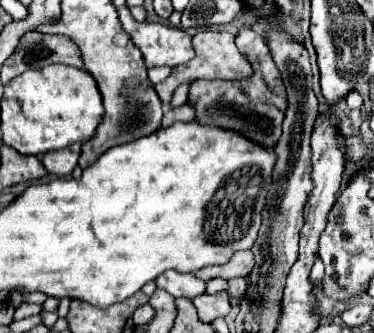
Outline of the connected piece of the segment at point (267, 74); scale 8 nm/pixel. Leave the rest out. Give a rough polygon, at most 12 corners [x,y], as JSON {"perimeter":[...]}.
{"perimeter":[[251,28],[235,37],[255,74],[195,80],[197,122],[273,148],[287,108],[269,48]]}

